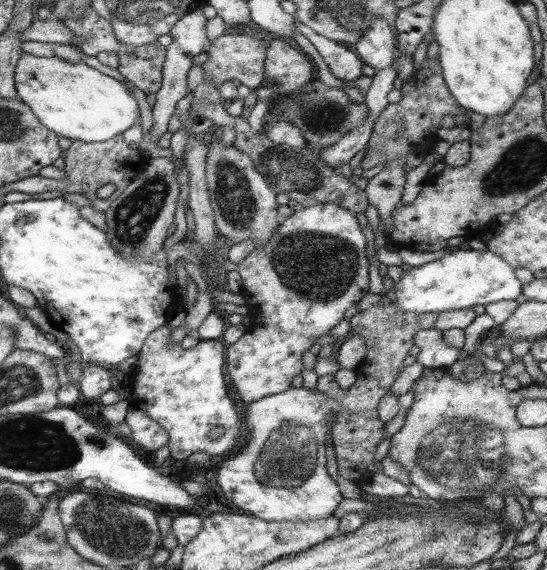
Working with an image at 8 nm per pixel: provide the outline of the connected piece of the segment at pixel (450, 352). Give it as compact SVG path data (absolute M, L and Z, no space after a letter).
M419 330L413 336L413 344L421 348L417 362L425 368L449 368L453 366L461 356L457 348L449 348L441 342L439 330Z

